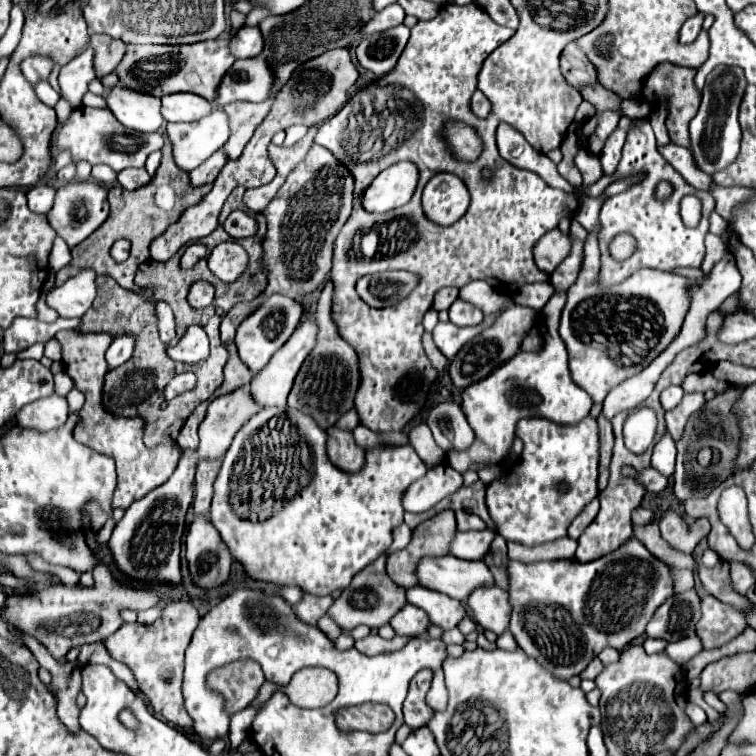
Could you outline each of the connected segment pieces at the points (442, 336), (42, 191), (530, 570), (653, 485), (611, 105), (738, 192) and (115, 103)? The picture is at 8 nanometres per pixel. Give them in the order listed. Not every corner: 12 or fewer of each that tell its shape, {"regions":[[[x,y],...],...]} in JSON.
{"regions":[[[497,314],[485,316],[475,328],[459,328],[437,322],[433,342],[447,360],[483,328],[493,324]],[[45,184],[29,188],[29,208],[47,214],[53,206],[55,188]],[[509,562],[509,630],[569,680],[645,634],[671,566]],[[653,468],[637,472],[647,492],[661,492],[667,478]],[[601,84],[583,88],[597,112],[620,109],[622,99]],[[713,182],[715,212],[729,222],[753,188],[725,188]],[[113,86],[107,108],[139,132],[163,126],[161,100]]]}

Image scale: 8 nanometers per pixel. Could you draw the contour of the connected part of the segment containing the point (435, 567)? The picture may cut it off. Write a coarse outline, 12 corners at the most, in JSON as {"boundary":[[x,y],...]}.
{"boundary":[[423,558],[419,584],[465,602],[493,586],[483,560]]}

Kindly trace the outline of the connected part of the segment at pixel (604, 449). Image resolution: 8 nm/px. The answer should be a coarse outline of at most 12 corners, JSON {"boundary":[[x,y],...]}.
{"boundary":[[603,416],[599,426],[599,491],[607,486],[613,430]]}

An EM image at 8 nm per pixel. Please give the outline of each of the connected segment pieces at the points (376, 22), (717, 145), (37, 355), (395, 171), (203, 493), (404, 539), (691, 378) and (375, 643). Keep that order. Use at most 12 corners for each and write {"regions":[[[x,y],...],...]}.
{"regions":[[[391,4],[375,14],[361,36],[403,24],[405,10]],[[717,66],[689,122],[691,152],[707,174],[741,144],[741,68]],[[43,344],[29,346],[17,354],[19,360],[25,358],[41,360]],[[413,162],[385,168],[363,194],[365,210],[409,202],[419,182]],[[201,460],[195,476],[193,510],[205,516],[221,460]],[[397,526],[387,556],[403,550],[411,540],[411,528]],[[711,372],[687,374],[685,392],[723,392],[729,384]],[[377,634],[357,640],[355,648],[365,656],[403,648],[409,638],[383,640]]]}

